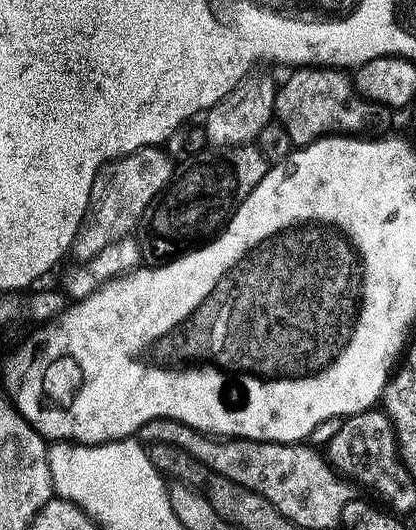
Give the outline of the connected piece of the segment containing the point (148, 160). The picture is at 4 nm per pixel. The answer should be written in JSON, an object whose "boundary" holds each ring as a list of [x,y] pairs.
{"boundary":[[[145,146],[105,165],[104,172],[100,172],[93,180],[90,203],[78,221],[76,236],[73,238],[70,254],[77,263],[88,261],[104,248],[134,232],[140,218],[145,217],[158,195],[173,179],[176,168],[171,161],[173,159],[163,149]]]}

